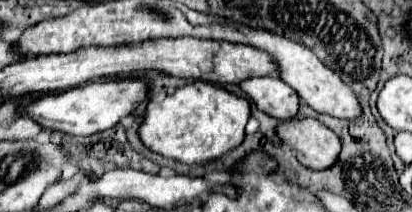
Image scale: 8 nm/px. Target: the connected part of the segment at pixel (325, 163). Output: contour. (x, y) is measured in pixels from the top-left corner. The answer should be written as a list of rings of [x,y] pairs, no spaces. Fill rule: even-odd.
[[[295,119],[279,125],[279,137],[291,145],[303,167],[323,171],[337,163],[341,153],[339,137],[317,119]]]

